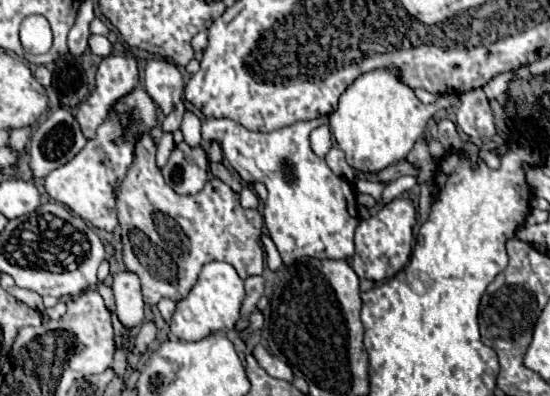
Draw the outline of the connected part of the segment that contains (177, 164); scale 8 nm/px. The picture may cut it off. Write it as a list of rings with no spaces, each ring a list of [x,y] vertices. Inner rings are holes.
[[[181,142],[163,168],[163,178],[177,194],[197,194],[207,182],[209,160],[203,148],[191,148]]]

